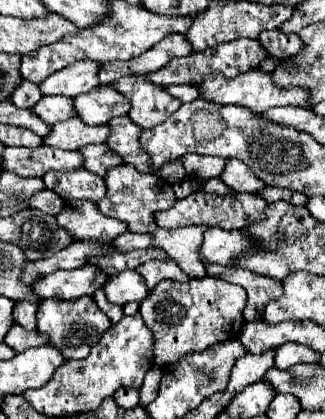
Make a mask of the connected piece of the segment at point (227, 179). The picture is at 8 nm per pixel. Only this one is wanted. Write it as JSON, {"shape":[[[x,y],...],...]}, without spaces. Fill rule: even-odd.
{"shape":[[[237,158],[227,160],[227,164],[223,168],[223,174],[221,174],[221,180],[227,186],[233,186],[233,190],[237,190],[237,192],[257,192],[257,190],[265,188],[265,182],[261,182],[251,172],[251,168]]]}

